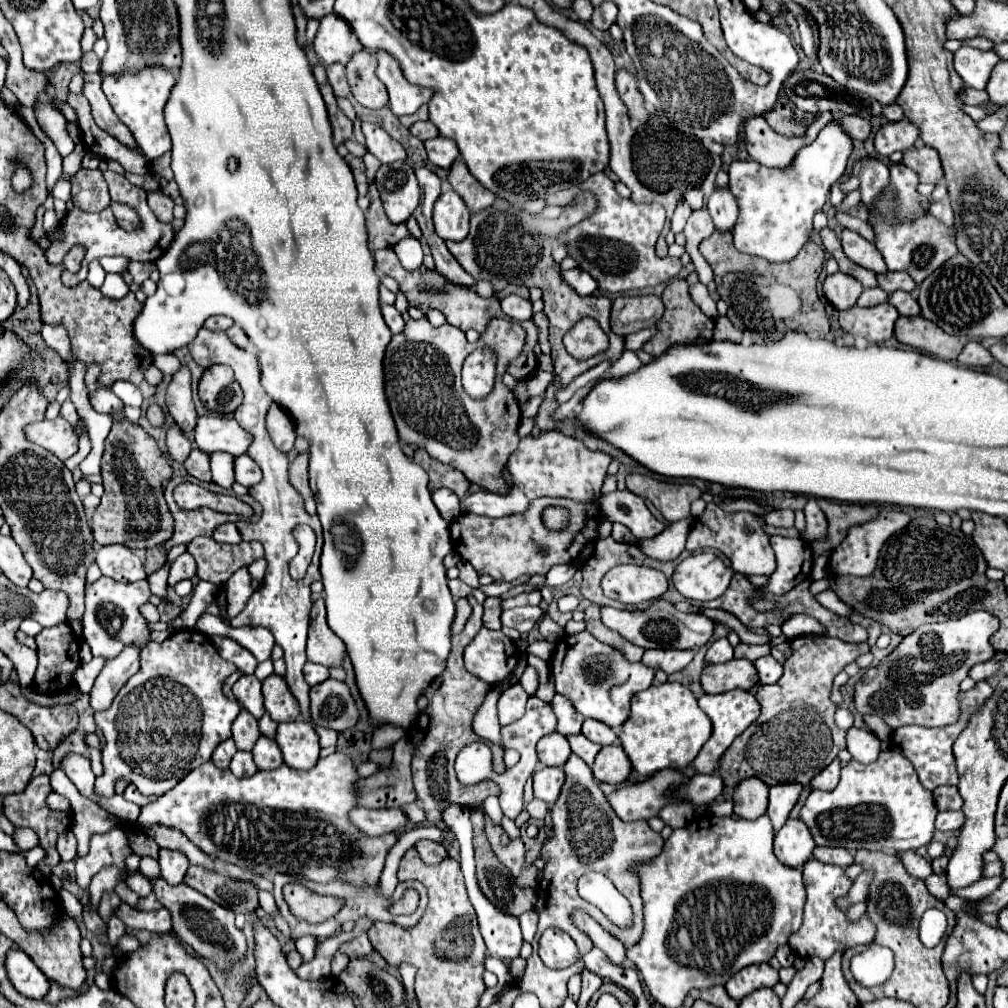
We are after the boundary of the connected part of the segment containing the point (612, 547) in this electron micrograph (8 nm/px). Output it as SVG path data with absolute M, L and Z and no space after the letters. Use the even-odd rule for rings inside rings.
M611 537L599 539L595 543L595 555L591 555L581 567L581 573L583 573L583 581L579 587L581 595L597 605L613 605L613 601L603 595L603 589L601 589L603 575L615 565L621 565L621 563L641 565L643 561L645 561L645 555L637 549L637 545L617 543Z

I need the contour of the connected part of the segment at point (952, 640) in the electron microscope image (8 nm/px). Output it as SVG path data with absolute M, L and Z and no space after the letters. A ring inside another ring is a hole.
M985 611L969 613L955 621L945 623L929 623L919 627L915 633L907 635L893 653L889 653L879 667L871 667L865 675L855 683L855 709L865 713L877 713L885 719L885 723L893 729L901 725L921 725L921 727L945 727L957 721L959 717L959 683L967 677L969 669L977 663L985 663L995 655L995 649L989 643L989 637L999 629L999 619Z

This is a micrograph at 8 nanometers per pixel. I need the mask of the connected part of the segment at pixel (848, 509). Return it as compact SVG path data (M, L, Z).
M819 499L817 501L821 511L825 513L827 521L829 521L829 531L827 531L827 539L825 541L813 541L811 549L813 549L813 557L821 555L827 549L835 549L843 539L845 539L845 531L853 525L863 525L871 519L875 519L879 515L879 507L877 505L865 505L865 507L853 507L851 503L833 503L827 499Z

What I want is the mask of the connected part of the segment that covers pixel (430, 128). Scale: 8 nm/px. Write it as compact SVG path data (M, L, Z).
M419 121L419 123L413 123L413 125L409 127L409 131L411 131L417 139L421 139L421 141L427 141L427 139L433 139L433 137L439 135L437 127L435 127L431 121Z

